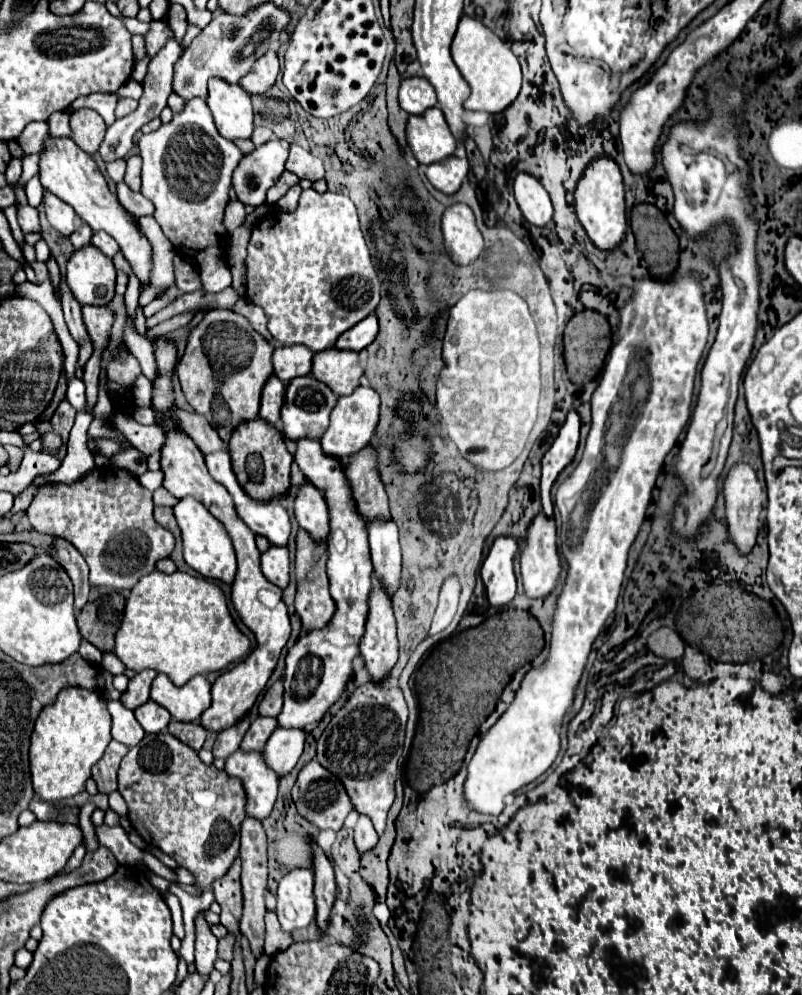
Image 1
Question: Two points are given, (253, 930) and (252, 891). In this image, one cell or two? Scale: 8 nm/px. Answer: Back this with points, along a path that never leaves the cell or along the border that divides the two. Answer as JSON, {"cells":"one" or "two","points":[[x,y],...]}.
{"cells":"one","points":[[256,910]]}

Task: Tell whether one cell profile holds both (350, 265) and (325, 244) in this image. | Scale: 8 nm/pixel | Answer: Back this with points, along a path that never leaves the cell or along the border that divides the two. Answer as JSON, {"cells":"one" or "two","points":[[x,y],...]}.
{"cells":"one","points":[[344,248]]}

